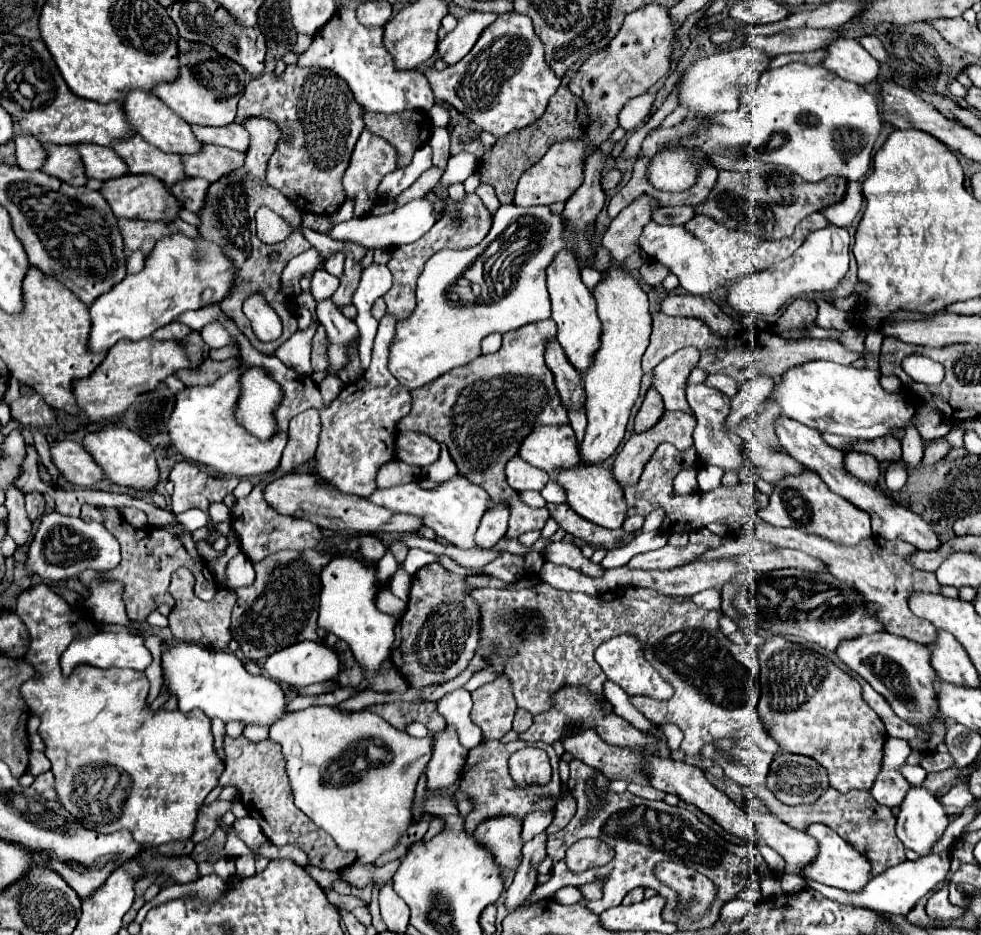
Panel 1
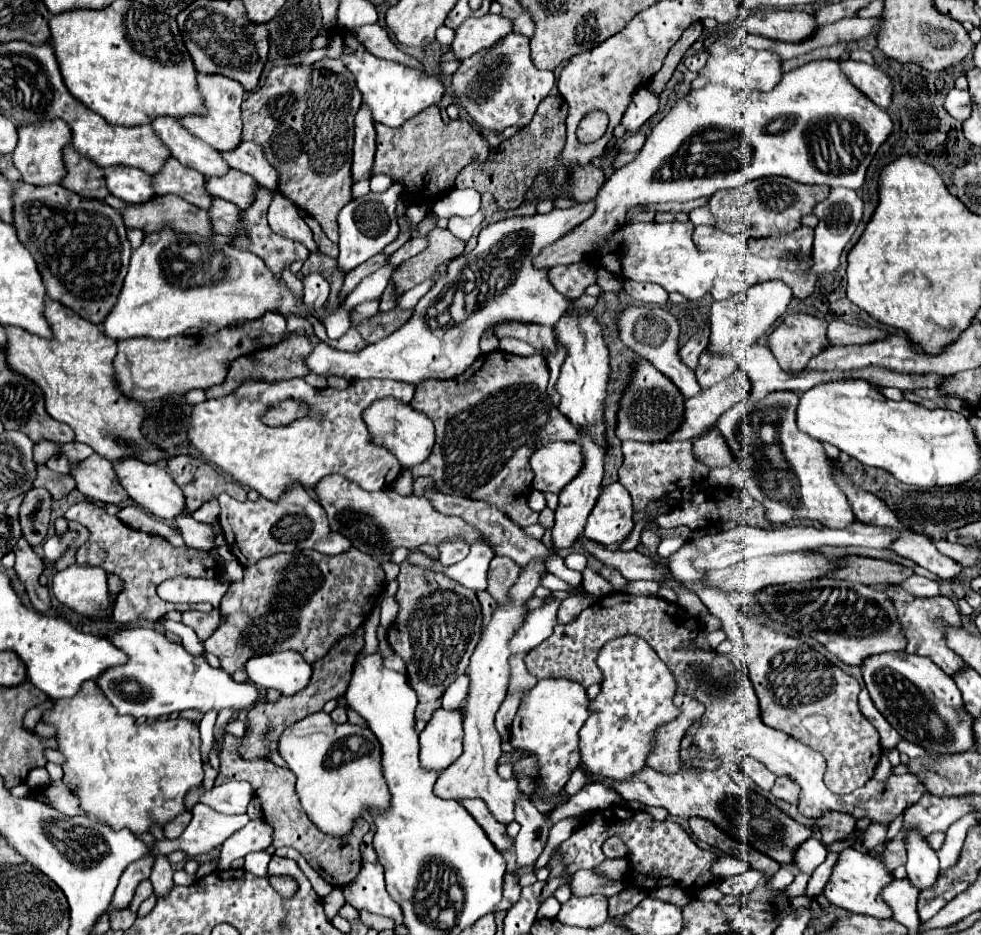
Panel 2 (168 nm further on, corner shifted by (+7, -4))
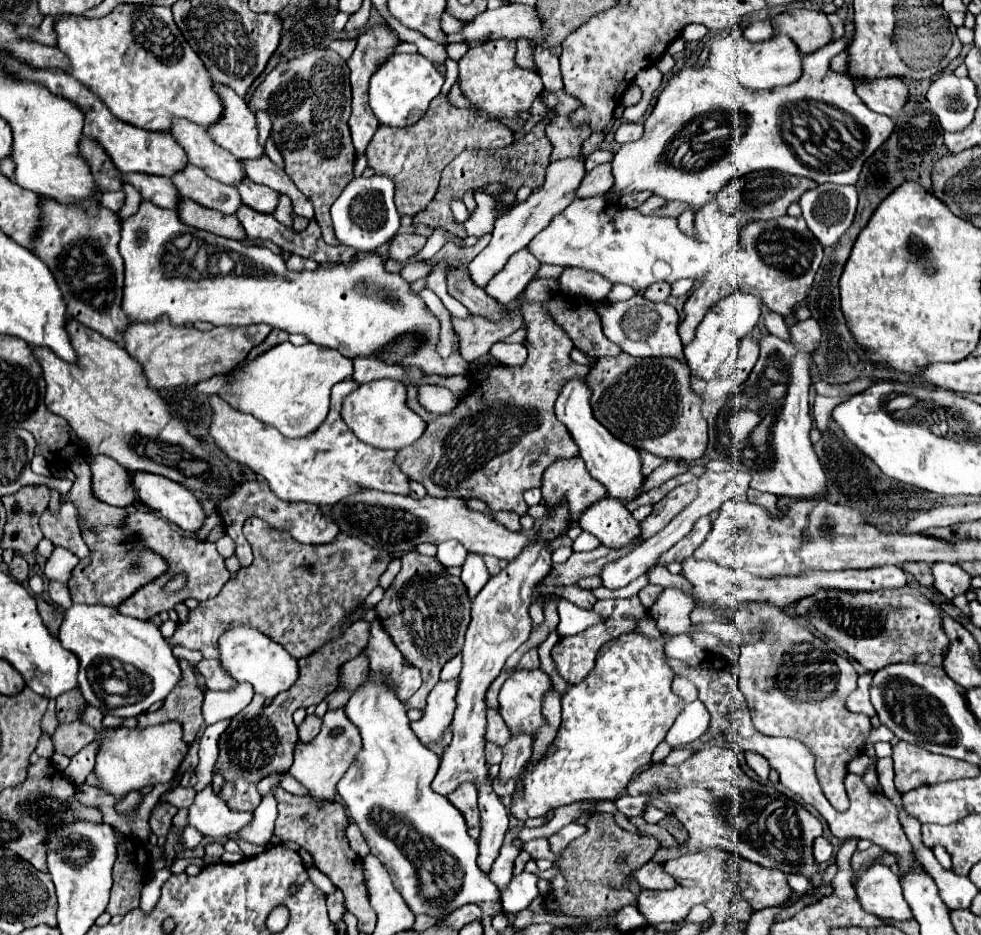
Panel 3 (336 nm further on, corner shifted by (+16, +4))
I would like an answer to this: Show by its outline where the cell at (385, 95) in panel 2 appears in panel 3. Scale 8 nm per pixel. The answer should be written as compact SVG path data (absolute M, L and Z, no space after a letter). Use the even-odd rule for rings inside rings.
M394 53L388 61L380 63L370 77L370 109L382 125L406 127L418 121L428 103L440 93L444 75L420 53Z

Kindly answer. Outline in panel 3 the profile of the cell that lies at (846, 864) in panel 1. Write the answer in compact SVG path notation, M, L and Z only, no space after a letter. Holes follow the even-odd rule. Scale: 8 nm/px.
M874 863L854 883L856 899L864 911L878 915L880 919L910 919L910 907L902 895L898 875L890 867Z

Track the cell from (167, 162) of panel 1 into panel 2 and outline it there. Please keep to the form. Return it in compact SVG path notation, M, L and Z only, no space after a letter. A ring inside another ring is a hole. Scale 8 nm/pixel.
M167 159L161 173L153 177L153 187L159 195L179 195L185 201L209 209L213 197L205 189L205 175L181 165L177 159Z

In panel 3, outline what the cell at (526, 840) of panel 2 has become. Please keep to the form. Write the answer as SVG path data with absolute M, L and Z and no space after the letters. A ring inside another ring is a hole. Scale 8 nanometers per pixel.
M512 735L512 739L504 745L504 759L500 763L498 779L510 781L516 777L516 773L522 771L524 763L528 763L528 757L532 755L532 737L528 735Z

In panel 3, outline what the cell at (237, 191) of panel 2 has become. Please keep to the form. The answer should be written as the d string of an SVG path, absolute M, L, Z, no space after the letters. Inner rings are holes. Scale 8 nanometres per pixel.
M242 179L236 185L236 189L238 189L244 205L248 205L260 213L272 213L272 205L276 205L276 191L274 189L268 189L266 185L258 185L250 179Z

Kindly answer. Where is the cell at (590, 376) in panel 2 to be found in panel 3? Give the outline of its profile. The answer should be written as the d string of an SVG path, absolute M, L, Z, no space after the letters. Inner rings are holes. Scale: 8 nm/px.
M574 377L570 381L564 383L564 387L560 389L560 395L554 403L554 413L558 417L558 421L562 421L572 439L576 441L578 449L580 449L580 457L586 463L586 469L592 473L592 477L598 477L600 483L606 485L608 495L622 499L622 501L632 501L640 495L640 487L644 483L644 477L640 473L640 455L634 447L622 443L620 439L616 439L604 425L600 425L594 419L592 407L590 407L590 395L592 391L588 389L588 381L582 377Z

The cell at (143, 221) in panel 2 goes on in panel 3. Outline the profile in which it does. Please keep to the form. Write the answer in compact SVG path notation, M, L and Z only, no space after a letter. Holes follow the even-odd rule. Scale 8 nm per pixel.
M180 197L176 211L178 211L180 221L184 221L186 225L192 225L196 229L216 233L220 237L234 237L234 239L246 237L242 225L236 221L234 215L226 215L216 209L196 205L196 201L192 201L192 199Z

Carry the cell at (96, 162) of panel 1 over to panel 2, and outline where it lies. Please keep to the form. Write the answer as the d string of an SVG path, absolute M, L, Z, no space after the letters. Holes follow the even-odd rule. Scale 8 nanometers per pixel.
M117 165L105 169L105 173L107 173L105 181L109 191L131 205L141 205L157 195L151 185L151 177L147 173L141 173L141 169Z

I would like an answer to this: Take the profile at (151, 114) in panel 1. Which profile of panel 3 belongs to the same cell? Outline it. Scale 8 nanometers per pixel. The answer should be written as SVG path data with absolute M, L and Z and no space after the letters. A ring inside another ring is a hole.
M172 119L170 133L186 151L188 163L200 167L212 179L218 179L226 185L236 185L236 181L244 179L244 171L240 169L238 159L214 143L206 135L204 127L188 119Z

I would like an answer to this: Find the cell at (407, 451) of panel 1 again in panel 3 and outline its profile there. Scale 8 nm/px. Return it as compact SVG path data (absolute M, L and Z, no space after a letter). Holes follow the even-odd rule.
M378 379L360 385L348 399L344 399L342 417L360 441L378 449L400 451L410 447L424 435L426 429L424 419L406 405L406 385L392 379Z

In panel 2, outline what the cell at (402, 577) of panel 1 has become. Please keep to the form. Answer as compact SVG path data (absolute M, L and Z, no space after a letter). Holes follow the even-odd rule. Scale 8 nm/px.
M385 597L381 601L381 625L389 627L393 623L395 615L397 615L397 601L395 601L395 597Z

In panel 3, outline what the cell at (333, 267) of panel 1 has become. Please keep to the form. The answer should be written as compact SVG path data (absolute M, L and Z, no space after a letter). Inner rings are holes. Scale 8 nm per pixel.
M356 177L352 179L342 195L330 207L330 217L334 225L336 239L356 249L358 253L372 253L378 247L386 245L398 231L398 211L394 205L394 183L388 177Z

